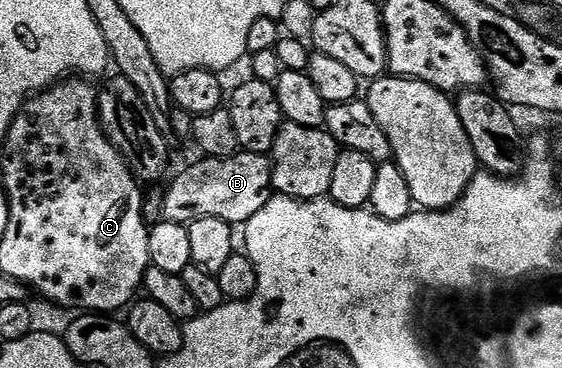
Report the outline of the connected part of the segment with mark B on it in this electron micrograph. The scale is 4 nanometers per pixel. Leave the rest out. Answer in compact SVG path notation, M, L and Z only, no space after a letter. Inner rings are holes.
M243 151L227 159L200 160L185 168L164 193L162 218L166 222L186 224L189 217L208 215L232 225L243 225L272 199L271 161L267 155Z

